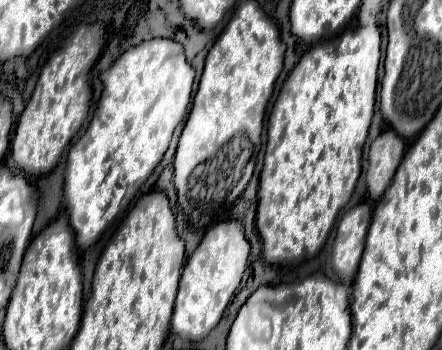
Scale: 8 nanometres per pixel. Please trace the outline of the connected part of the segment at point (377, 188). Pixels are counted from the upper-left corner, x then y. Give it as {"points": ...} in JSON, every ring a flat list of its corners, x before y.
{"points":[[384,130,370,146,370,166,366,174,368,184,368,196,372,200,378,200,384,190,390,186,394,172,404,156,404,140,394,130]]}

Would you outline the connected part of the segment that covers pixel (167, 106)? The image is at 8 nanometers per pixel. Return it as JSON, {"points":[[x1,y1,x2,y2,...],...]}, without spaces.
{"points":[[152,38,128,48,108,70,100,74,104,90,98,108,88,124,88,130,70,148,64,172,64,202,78,248,86,250,99,239,105,229,130,206,138,188,160,164,176,126,188,110,194,74,194,68,186,62,182,44,170,38]]}

